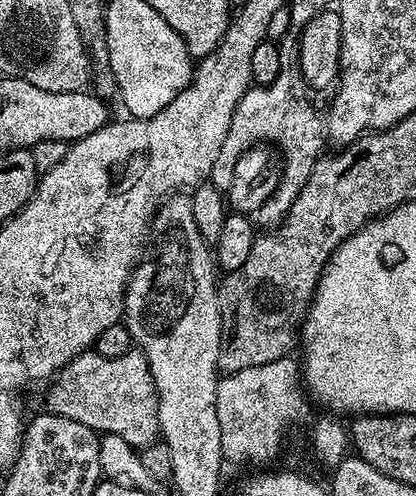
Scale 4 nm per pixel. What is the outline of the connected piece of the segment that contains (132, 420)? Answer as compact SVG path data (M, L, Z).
M132 348L120 358L79 354L48 386L51 387L43 398L46 413L85 424L100 435L121 436L125 444L136 448L150 446L160 437L159 394L155 390L151 365L138 348Z

